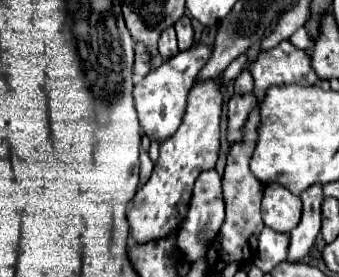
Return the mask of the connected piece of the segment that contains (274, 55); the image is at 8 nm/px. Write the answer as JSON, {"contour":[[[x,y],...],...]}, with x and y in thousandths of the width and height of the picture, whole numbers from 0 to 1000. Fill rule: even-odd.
{"contour":[[[855,148],[773,184],[732,249],[749,278],[749,343],[761,365],[779,357],[802,307],[920,307],[938,292],[909,184],[873,177]]]}

